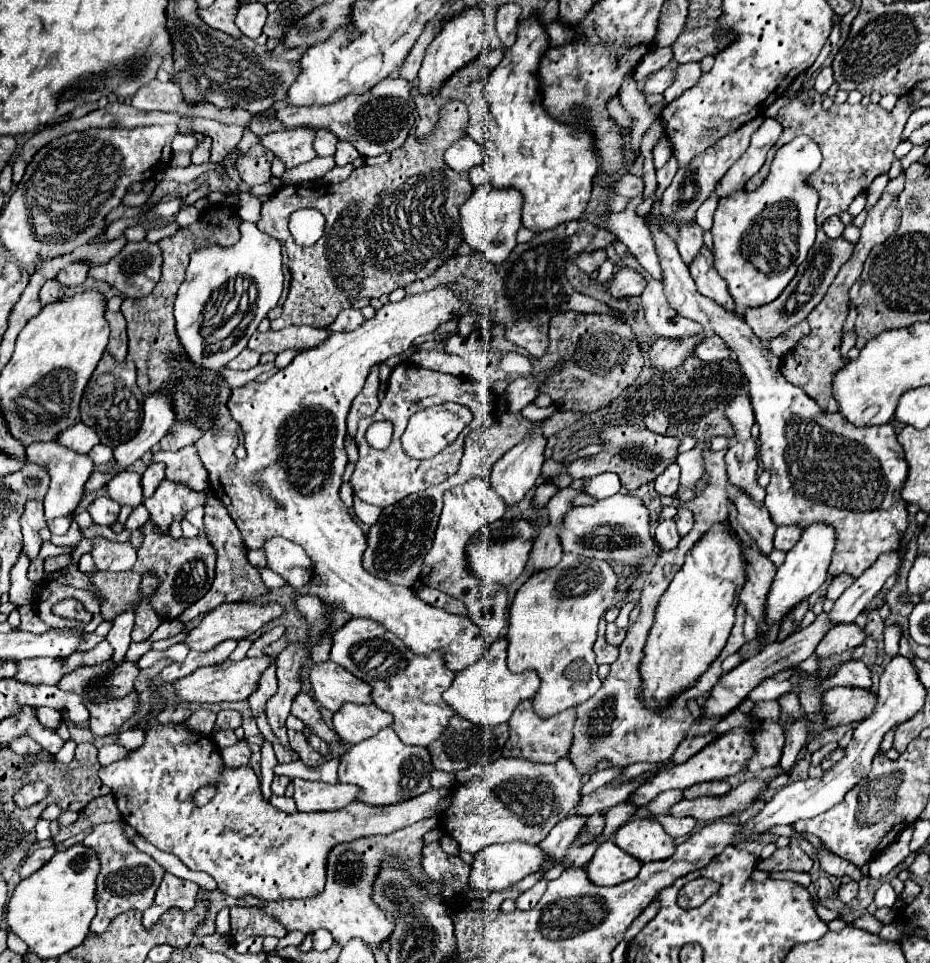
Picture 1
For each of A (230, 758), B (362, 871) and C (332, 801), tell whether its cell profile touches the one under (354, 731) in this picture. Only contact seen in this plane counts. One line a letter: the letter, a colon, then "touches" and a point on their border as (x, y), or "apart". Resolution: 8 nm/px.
A: apart
B: apart
C: apart

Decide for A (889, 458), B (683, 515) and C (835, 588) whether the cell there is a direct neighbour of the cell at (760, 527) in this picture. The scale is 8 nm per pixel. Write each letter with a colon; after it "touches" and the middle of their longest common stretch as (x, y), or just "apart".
A: touches (769, 514)
B: apart
C: apart

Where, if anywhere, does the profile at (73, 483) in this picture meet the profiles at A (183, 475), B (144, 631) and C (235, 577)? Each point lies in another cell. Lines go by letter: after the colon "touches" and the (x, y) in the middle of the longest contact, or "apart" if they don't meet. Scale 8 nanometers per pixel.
A: apart
B: apart
C: apart

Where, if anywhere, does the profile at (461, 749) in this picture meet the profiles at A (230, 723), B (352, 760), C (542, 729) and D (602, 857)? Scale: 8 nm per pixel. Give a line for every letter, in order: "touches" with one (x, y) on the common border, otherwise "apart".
A: apart
B: touches (430, 757)
C: touches (507, 738)
D: apart

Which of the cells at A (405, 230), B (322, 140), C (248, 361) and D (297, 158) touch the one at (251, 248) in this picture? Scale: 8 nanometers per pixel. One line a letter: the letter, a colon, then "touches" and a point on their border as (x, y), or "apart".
A: touches (269, 235)
B: apart
C: touches (236, 355)
D: apart

